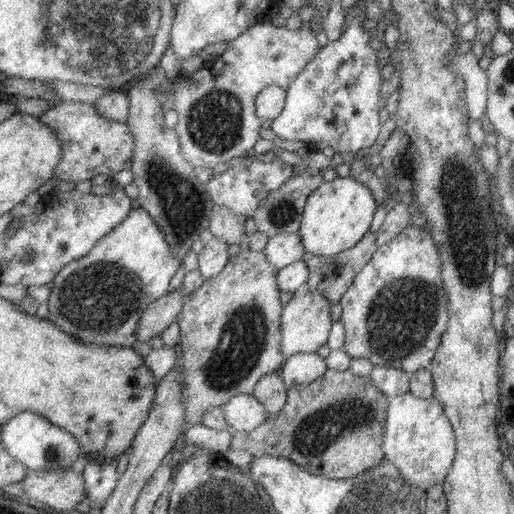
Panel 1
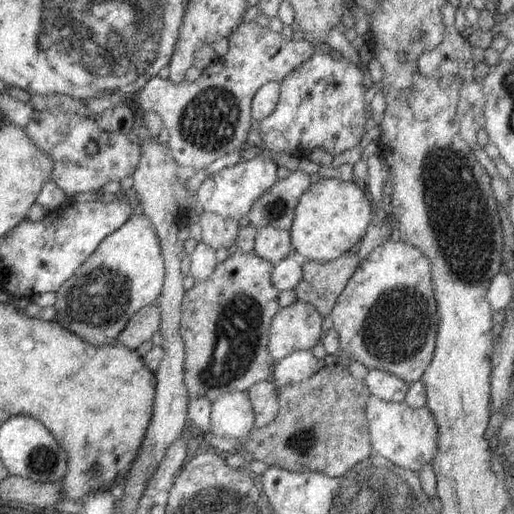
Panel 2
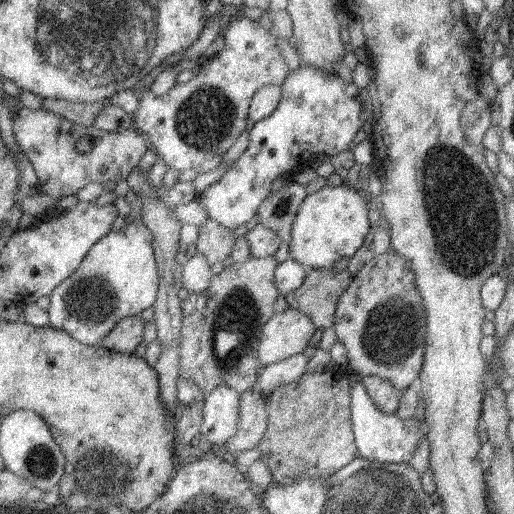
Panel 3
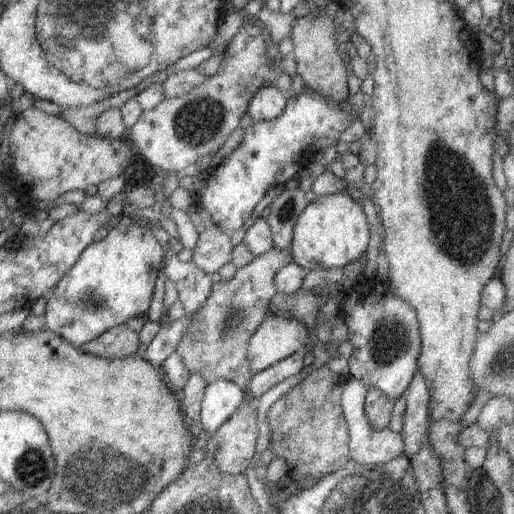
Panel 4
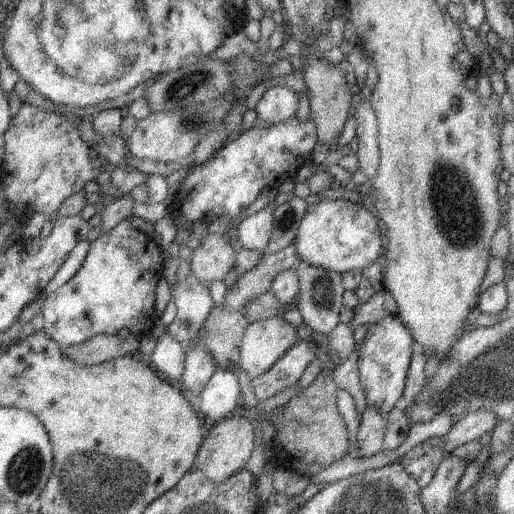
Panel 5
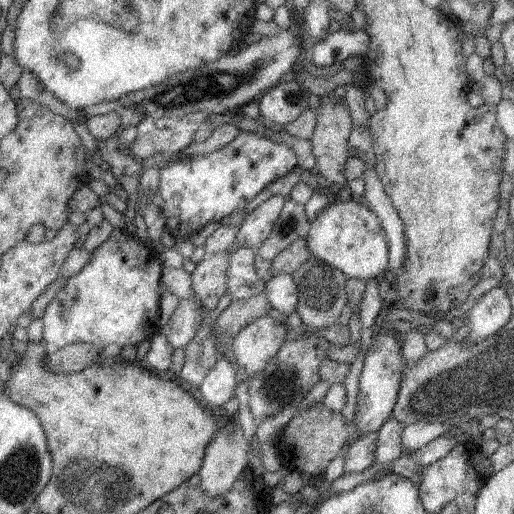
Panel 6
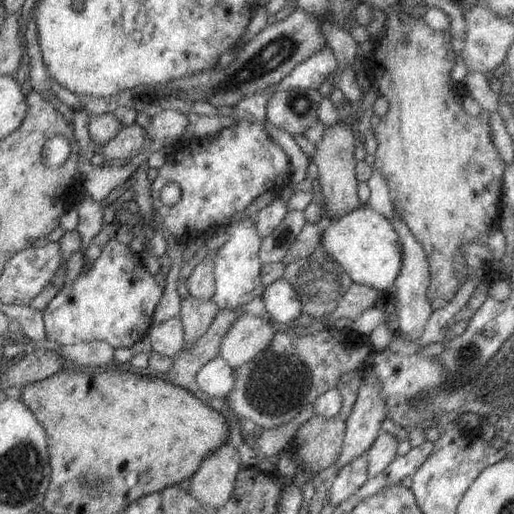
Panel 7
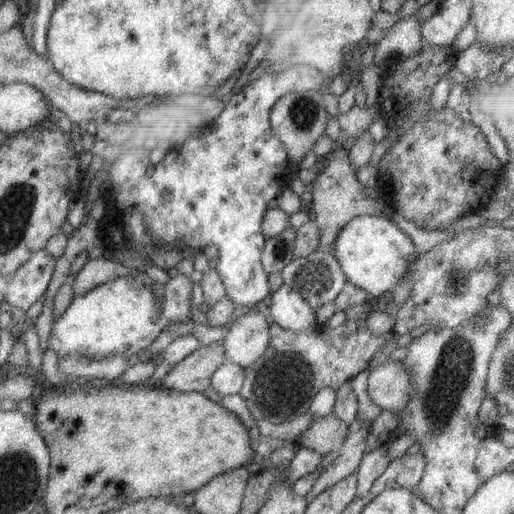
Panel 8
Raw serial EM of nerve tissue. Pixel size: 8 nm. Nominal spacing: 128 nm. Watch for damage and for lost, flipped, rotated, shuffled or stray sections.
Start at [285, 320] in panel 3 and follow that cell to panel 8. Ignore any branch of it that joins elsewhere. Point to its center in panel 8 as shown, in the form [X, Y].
[247, 338]

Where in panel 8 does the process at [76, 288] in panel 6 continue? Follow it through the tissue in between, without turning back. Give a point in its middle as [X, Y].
[118, 318]

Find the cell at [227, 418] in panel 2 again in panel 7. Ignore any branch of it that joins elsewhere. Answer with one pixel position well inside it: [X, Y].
[214, 379]

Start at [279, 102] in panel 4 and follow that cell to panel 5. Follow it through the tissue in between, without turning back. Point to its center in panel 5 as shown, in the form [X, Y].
[277, 103]

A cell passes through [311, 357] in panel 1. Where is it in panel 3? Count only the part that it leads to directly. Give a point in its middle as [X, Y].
[286, 371]

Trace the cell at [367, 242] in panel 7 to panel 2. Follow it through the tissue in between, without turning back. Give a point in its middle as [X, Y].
[331, 215]

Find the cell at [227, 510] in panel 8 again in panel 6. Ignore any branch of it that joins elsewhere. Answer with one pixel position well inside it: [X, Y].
[225, 461]

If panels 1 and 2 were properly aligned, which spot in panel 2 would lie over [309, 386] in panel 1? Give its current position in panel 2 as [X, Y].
[310, 386]

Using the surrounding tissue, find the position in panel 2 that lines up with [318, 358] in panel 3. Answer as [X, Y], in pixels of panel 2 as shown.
[319, 357]

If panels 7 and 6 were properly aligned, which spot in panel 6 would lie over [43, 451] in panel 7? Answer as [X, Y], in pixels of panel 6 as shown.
[42, 454]

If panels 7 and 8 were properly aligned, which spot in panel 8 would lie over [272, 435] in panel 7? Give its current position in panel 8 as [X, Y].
[276, 435]

